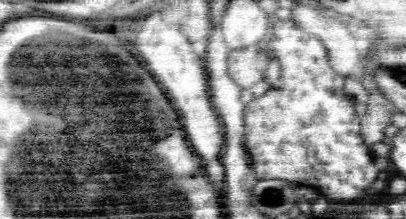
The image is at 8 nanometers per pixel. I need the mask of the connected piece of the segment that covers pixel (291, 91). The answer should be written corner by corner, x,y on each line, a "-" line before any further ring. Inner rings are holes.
294,20
273,21
269,41
268,49
280,63
280,79
264,97
252,101
244,109
246,149
252,157
250,160
252,168
256,170
256,176
260,180
284,179
296,185
310,186
330,202
350,202
358,197
364,197
368,194
366,189
383,175
374,166
375,156
372,150
360,137
361,116
356,114
355,101
350,101
346,97
345,76
332,69
324,44
298,27

